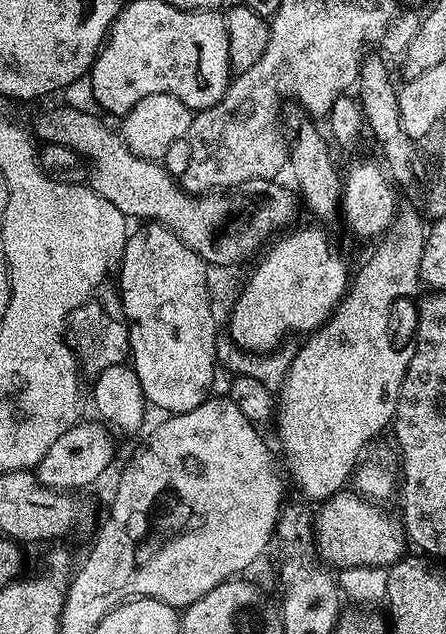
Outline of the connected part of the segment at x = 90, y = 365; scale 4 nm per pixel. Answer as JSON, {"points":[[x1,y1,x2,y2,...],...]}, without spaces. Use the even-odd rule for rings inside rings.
{"points":[[104,288,83,302,68,319,66,337,85,375,95,376,111,366,121,365,129,357,128,317,115,289]]}

